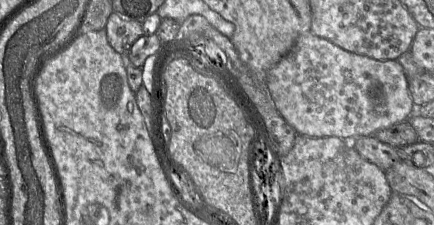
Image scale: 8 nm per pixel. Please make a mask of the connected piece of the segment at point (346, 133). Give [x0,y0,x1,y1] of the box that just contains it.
[265,31,414,141]

